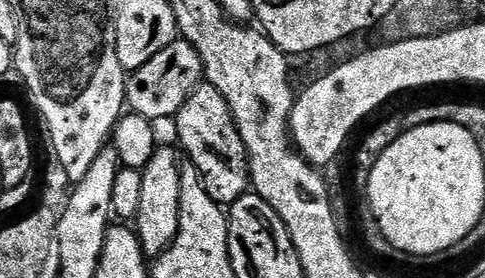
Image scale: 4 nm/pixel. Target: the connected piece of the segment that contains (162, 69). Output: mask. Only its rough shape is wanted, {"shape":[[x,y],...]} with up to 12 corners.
{"shape":[[177,37],[130,72],[126,106],[170,120],[204,82],[193,45]]}

